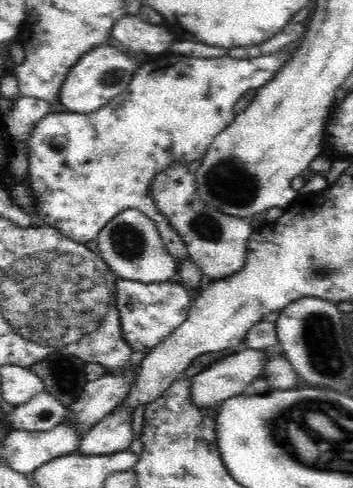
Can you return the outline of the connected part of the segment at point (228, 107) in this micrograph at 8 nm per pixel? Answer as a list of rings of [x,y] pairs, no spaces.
[[[278,49],[274,53],[245,60],[218,55],[214,58],[200,58],[172,53],[164,52],[160,59],[156,59],[156,56],[148,57],[128,87],[98,111],[87,114],[58,111],[42,117],[26,139],[30,159],[27,179],[36,199],[39,218],[60,231],[63,237],[80,243],[98,239],[100,231],[116,215],[126,209],[138,209],[157,224],[166,249],[178,267],[189,257],[189,251],[168,220],[158,212],[156,202],[150,196],[152,180],[157,173],[176,162],[187,165],[203,159],[212,140],[235,118],[233,107],[238,99],[244,97],[248,89],[257,90],[268,83],[293,53]]]

